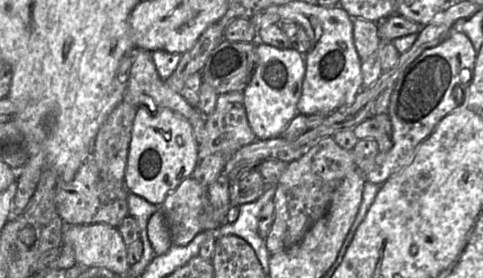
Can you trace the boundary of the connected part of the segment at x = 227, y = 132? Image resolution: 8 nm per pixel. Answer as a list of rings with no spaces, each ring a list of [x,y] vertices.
[[[232,91],[219,94],[216,108],[206,120],[206,141],[199,145],[199,154],[192,177],[208,186],[225,169],[231,156],[240,148],[256,141],[256,135],[248,122],[244,92]]]

